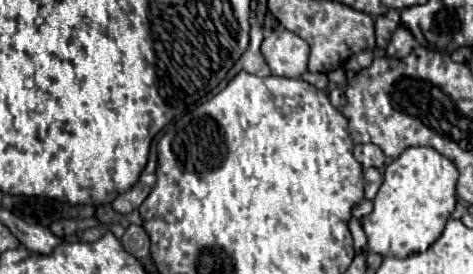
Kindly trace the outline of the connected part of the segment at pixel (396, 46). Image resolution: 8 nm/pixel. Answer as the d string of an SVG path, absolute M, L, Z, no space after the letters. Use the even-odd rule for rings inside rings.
M399 26L387 46L387 56L393 56L393 58L403 58L407 56L407 52L411 52L413 48L417 46L417 40L415 36L411 34L409 28L405 26Z

